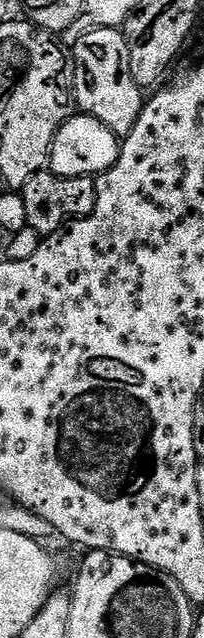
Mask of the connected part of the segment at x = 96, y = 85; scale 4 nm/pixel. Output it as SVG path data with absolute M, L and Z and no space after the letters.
M93 28L83 33L76 44L71 48L71 59L73 62L72 90L75 104L84 115L99 118L103 126L111 129L118 138L128 136L129 131L135 126L141 109L145 107L146 97L142 88L137 85L135 78L131 78L131 66L127 54L127 42L125 33L121 28Z

